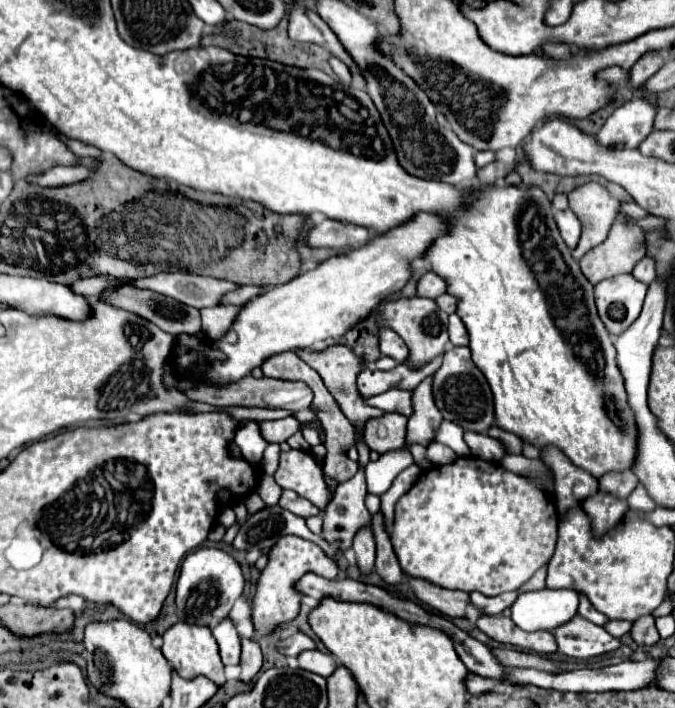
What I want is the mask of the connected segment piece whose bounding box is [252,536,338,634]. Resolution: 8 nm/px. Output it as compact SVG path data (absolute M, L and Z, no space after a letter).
M284 536L276 542L276 546L270 550L270 560L266 568L262 570L262 576L258 580L258 588L252 602L252 620L254 628L260 634L270 634L274 626L282 622L290 622L298 610L300 610L300 598L294 590L294 582L302 578L306 572L316 572L324 578L336 578L338 576L338 564L332 560L318 544L298 538L298 536Z

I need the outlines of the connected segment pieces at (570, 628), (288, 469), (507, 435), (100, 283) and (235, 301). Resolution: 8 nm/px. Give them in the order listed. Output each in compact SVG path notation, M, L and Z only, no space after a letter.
M580 614L558 626L552 634L558 642L558 650L570 658L592 658L620 646L618 638L610 636L602 626L588 622Z
M302 450L282 452L280 466L276 470L276 482L282 488L292 488L320 510L324 510L330 504L332 492L324 482L322 468L314 462L310 452Z
M493 424L487 431L487 434L504 442L508 454L522 454L522 442L519 437L513 433L505 431Z
M112 276L86 278L84 282L74 282L72 290L74 290L74 292L78 292L78 294L82 294L82 296L86 296L86 298L96 300L102 288L106 288L106 286L110 286L110 284L116 284L116 282L118 282L118 280L116 280L116 278L112 278Z
M242 286L242 288L238 288L238 290L234 290L234 292L228 292L222 300L220 300L220 304L230 304L230 306L242 306L242 304L246 304L250 298L254 298L254 296L258 296L258 288L254 288L254 286Z

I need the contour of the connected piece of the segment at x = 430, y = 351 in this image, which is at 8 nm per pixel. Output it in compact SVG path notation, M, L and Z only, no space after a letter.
M412 296L412 298L400 298L394 302L382 302L378 306L378 326L388 326L392 328L396 334L402 336L402 340L406 342L410 354L404 360L406 366L410 368L422 368L426 366L430 360L434 360L436 356L442 356L448 348L450 348L450 338L448 338L448 314L438 310L436 302L430 298L420 298L420 296Z

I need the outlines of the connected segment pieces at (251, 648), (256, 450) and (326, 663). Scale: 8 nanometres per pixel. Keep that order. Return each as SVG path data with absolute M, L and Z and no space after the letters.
M242 638L242 660L240 660L240 680L250 682L262 668L262 650L260 644L252 638Z
M248 422L246 426L236 430L234 442L240 446L242 456L250 462L250 464L260 464L264 450L268 446L266 440L262 440L260 430L258 430L258 422Z
M304 650L298 656L298 664L300 664L302 670L320 674L324 678L328 678L336 670L334 656L332 654L326 654L326 652L320 652L320 650Z

